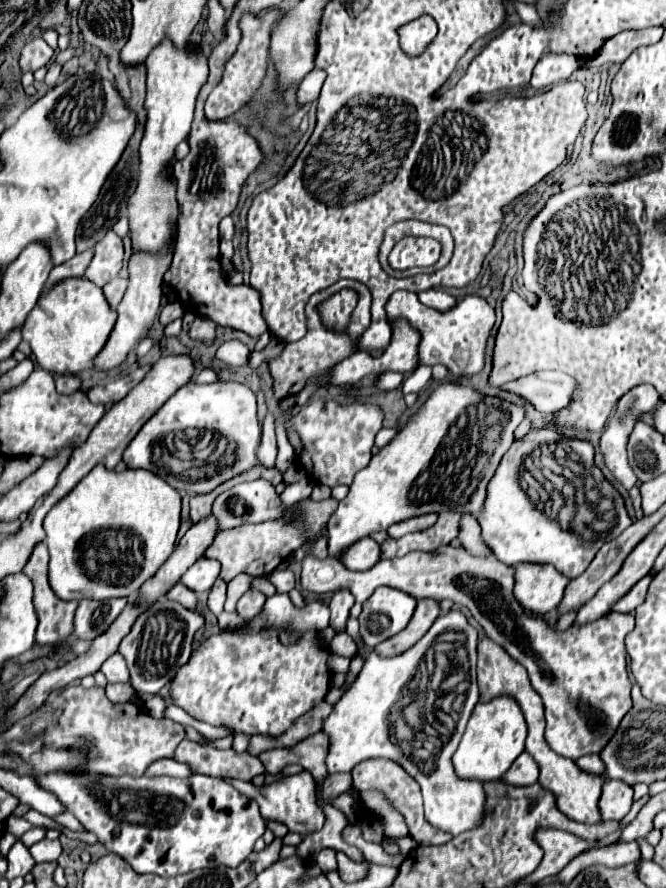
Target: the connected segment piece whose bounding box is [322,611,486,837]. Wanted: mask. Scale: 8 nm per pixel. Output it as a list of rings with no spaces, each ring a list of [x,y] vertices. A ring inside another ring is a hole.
[[[450,611],[440,615],[428,633],[408,651],[390,659],[382,659],[372,651],[352,687],[332,707],[332,713],[322,723],[322,731],[330,741],[326,757],[328,773],[350,773],[354,765],[370,757],[392,759],[400,763],[422,787],[426,819],[430,825],[450,833],[452,837],[480,827],[486,817],[484,787],[478,781],[460,779],[452,767],[452,755],[464,735],[470,713],[478,703],[476,645],[478,631],[468,623],[464,613]]]

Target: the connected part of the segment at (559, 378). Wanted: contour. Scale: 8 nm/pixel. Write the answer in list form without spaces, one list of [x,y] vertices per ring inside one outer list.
[[[538,371],[528,377],[510,381],[502,385],[502,389],[526,399],[536,411],[550,415],[570,403],[574,393],[574,379],[558,371]]]

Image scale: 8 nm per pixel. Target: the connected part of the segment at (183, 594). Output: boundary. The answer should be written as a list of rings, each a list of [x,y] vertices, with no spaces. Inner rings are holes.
[[[182,583],[174,585],[174,587],[166,593],[166,599],[180,603],[180,605],[184,605],[186,609],[196,609],[196,605],[198,605],[198,595],[196,595],[194,591],[190,591],[190,589],[188,589],[186,585],[182,585]]]

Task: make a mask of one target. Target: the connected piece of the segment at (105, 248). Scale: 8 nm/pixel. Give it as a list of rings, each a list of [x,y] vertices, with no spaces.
[[[108,231],[102,241],[94,247],[94,259],[86,269],[86,277],[96,285],[106,285],[112,275],[116,275],[122,267],[122,239]]]

